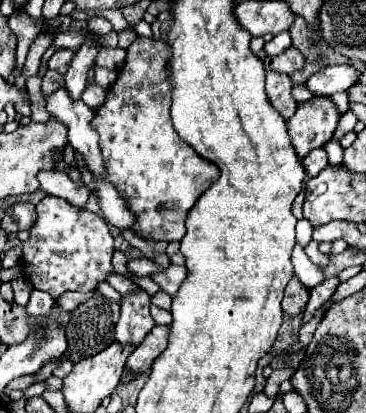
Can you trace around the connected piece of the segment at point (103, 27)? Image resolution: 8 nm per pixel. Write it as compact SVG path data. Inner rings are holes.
M94 16L88 20L88 29L90 32L103 36L113 30L111 23L101 16Z

